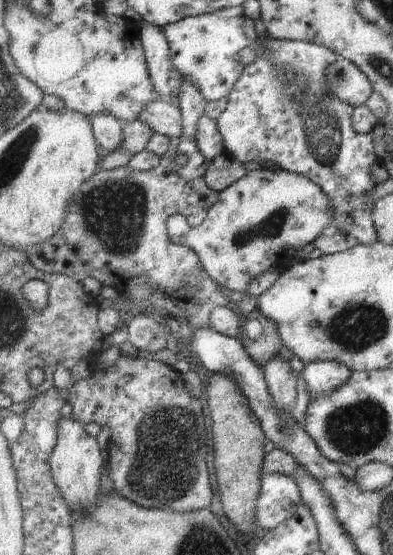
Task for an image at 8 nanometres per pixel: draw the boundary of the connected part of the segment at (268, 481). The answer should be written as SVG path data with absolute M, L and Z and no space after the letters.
M265 474L256 510L259 531L274 530L288 522L299 512L302 504L300 486L296 480L284 474Z

